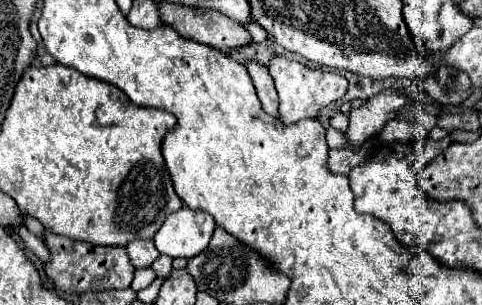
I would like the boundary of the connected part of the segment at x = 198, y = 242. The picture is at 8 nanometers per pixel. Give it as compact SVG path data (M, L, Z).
M184 206L164 220L154 236L154 244L164 256L192 258L206 250L214 228L214 218L208 212Z

